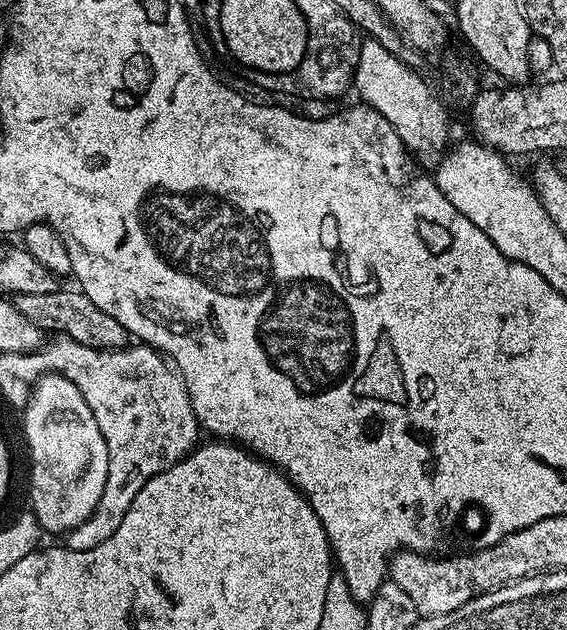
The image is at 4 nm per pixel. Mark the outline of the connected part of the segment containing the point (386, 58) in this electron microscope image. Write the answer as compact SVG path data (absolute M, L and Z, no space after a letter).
M370 39L364 40L359 46L359 62L353 82L354 92L359 92L358 100L376 109L385 119L389 119L389 127L397 131L401 143L407 148L407 152L420 166L438 166L448 152L447 145L447 113L443 110L443 105L431 94L431 89L418 77L420 75L414 68L406 65L385 49L381 43Z

